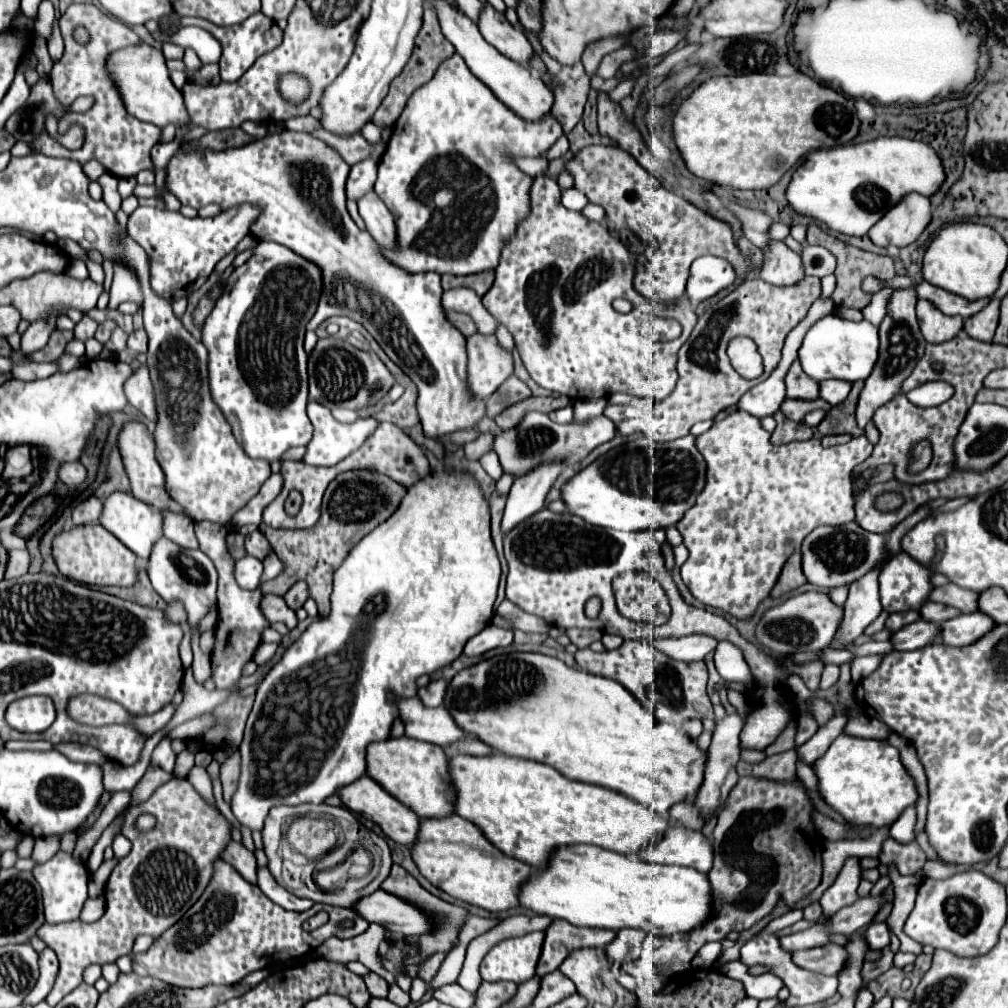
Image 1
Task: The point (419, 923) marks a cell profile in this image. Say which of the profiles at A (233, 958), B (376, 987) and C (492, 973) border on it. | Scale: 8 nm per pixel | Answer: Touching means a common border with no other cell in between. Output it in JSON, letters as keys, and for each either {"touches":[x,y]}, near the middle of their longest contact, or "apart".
{"A":{"touches":[360,915]},"B":"apart","C":"apart"}

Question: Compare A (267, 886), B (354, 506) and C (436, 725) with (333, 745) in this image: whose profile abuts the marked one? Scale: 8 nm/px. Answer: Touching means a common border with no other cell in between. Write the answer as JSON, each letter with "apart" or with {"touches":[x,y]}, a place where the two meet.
{"A":"apart","B":{"touches":[351,549]},"C":{"touches":[395,707]}}

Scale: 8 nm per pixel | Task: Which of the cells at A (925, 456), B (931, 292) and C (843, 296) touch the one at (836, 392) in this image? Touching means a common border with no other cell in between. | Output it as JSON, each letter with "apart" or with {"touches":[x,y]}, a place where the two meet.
{"A":"apart","B":"apart","C":"apart"}

